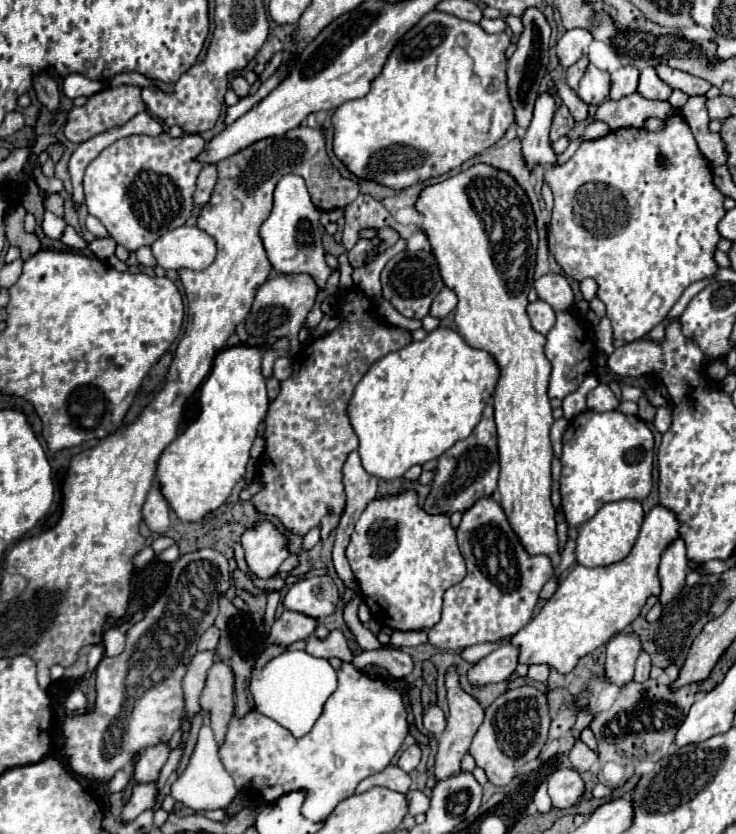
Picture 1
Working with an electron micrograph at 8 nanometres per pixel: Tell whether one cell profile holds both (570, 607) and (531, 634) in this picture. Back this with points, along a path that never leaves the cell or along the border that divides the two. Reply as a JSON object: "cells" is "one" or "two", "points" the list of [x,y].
{"cells":"one","points":[[549,609]]}

